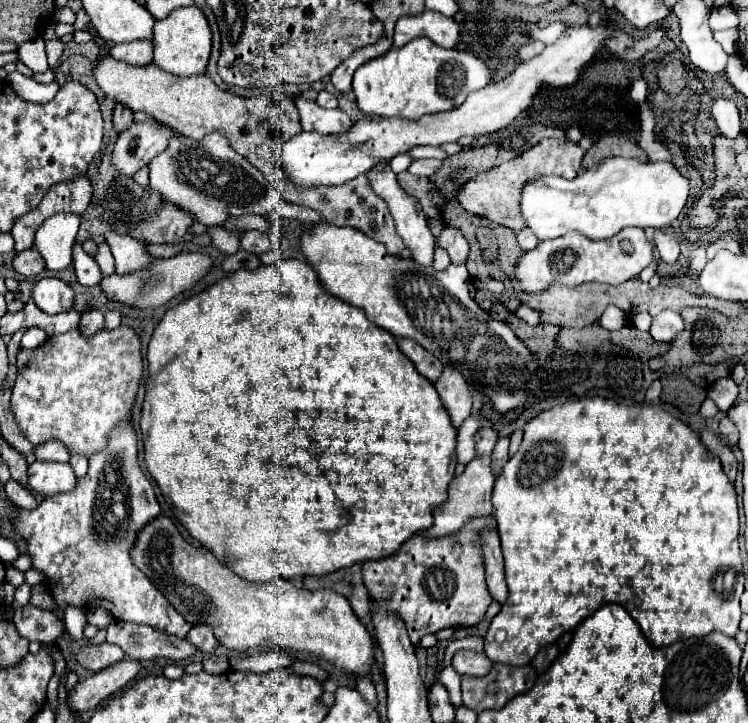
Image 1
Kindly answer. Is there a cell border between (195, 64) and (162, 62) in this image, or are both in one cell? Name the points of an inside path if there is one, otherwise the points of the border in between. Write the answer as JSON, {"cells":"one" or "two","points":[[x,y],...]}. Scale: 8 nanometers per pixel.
{"cells":"one","points":[[179,64]]}

